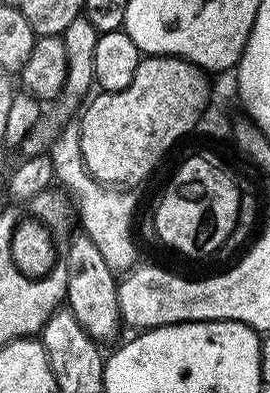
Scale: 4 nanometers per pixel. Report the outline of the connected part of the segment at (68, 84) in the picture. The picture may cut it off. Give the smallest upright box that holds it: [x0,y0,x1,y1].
[20,16,99,156]

